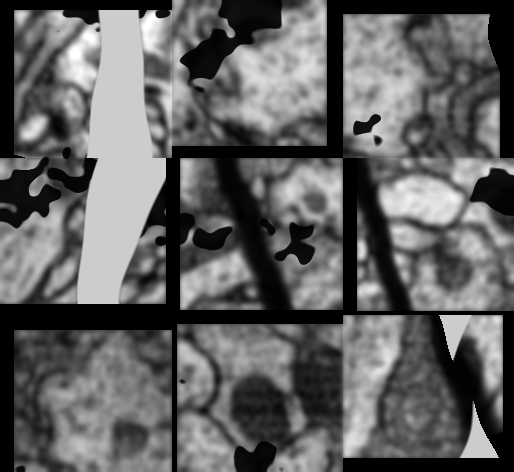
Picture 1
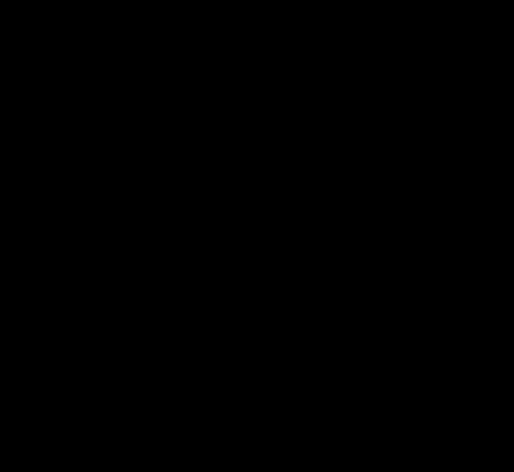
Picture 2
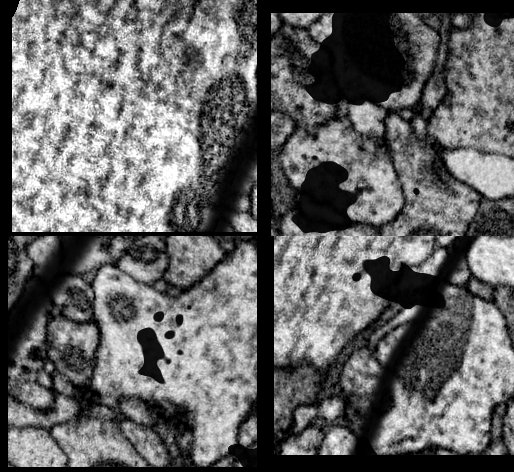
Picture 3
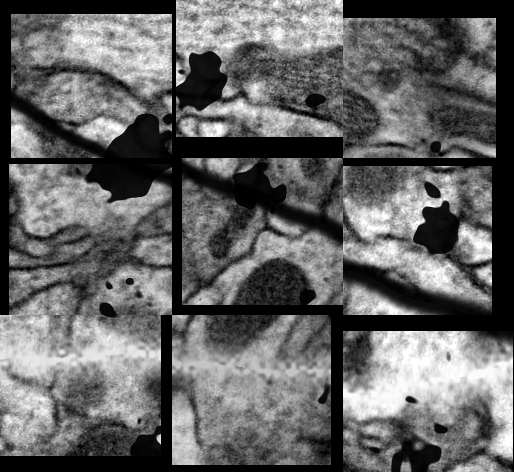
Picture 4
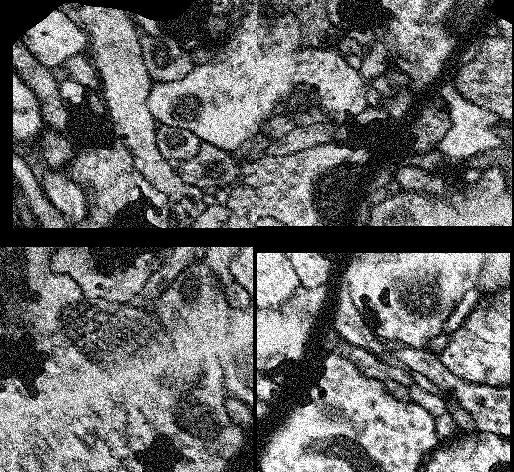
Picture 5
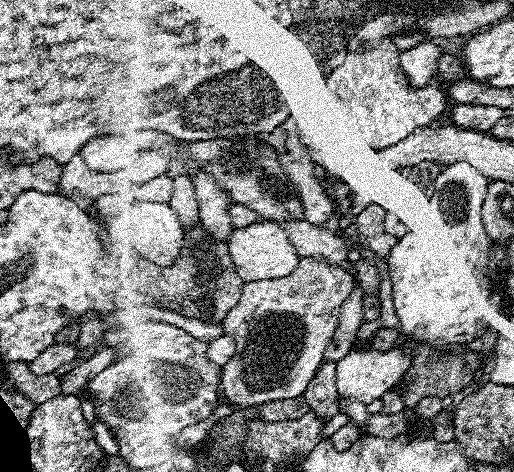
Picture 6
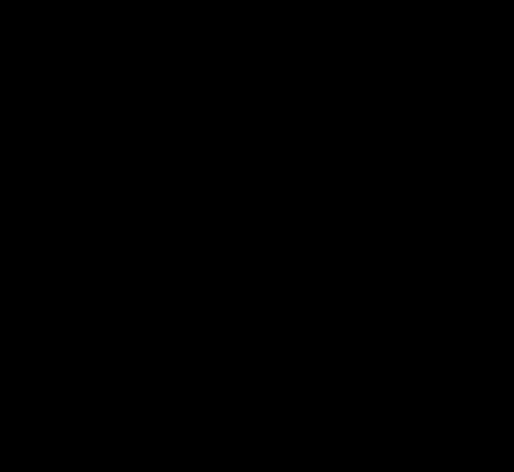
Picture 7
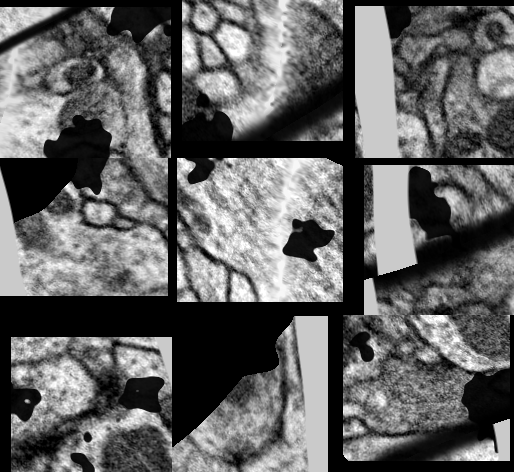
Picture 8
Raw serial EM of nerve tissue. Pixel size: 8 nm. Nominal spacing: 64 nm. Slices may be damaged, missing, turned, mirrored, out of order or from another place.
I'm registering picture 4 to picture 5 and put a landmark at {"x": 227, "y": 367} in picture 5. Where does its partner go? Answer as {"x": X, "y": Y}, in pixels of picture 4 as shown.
{"x": 251, "y": 110}

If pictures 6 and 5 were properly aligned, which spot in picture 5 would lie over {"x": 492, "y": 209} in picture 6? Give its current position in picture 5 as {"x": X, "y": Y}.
{"x": 174, "y": 69}

